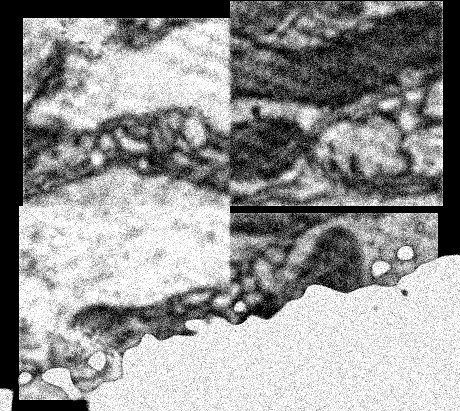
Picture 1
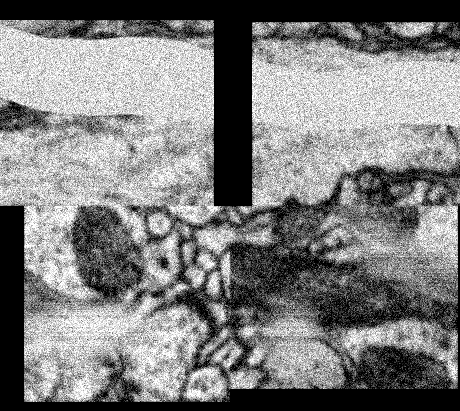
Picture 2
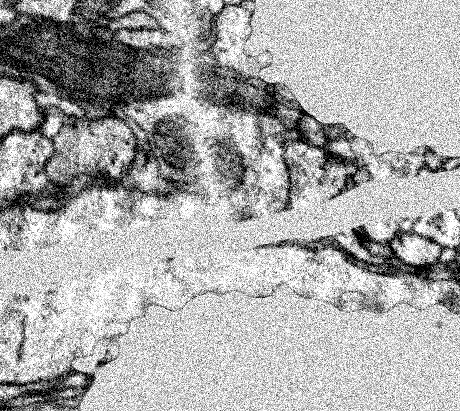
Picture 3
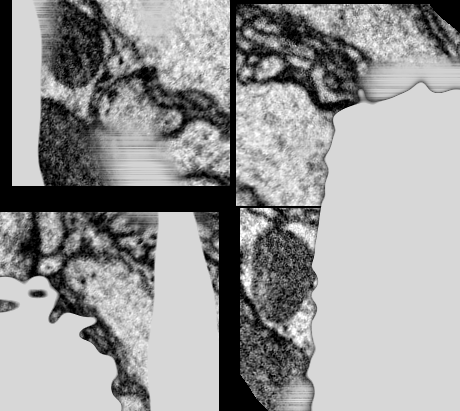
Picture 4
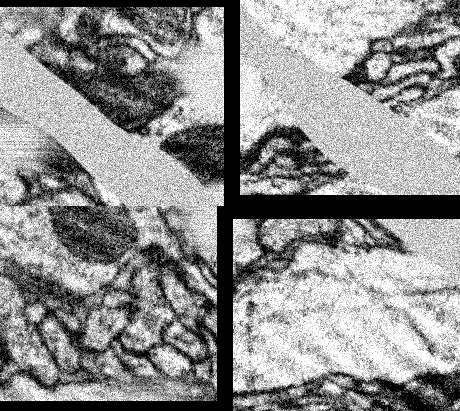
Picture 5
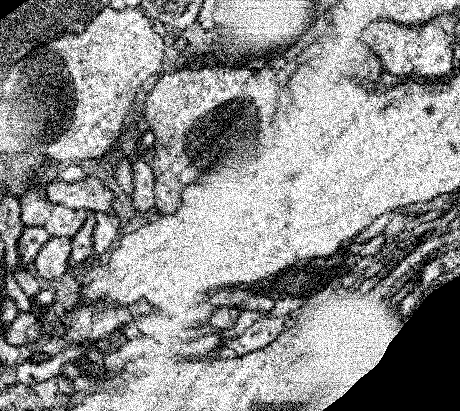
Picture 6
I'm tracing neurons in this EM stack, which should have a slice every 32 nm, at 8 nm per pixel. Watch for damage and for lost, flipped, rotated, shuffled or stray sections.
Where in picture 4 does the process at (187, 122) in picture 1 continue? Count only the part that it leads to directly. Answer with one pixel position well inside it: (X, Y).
(274, 67)

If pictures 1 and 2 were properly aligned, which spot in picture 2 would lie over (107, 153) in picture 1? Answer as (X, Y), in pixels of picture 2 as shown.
(434, 203)

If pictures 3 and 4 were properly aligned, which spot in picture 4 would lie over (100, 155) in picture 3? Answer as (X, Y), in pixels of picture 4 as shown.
(135, 101)

